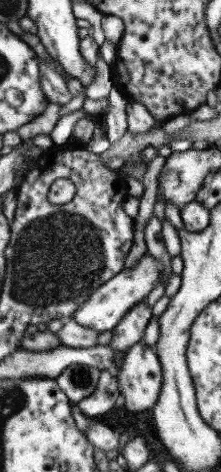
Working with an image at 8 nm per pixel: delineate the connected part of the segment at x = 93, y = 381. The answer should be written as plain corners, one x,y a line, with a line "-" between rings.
69,364
55,379
62,393
74,404
92,395
99,382
101,370
90,365

